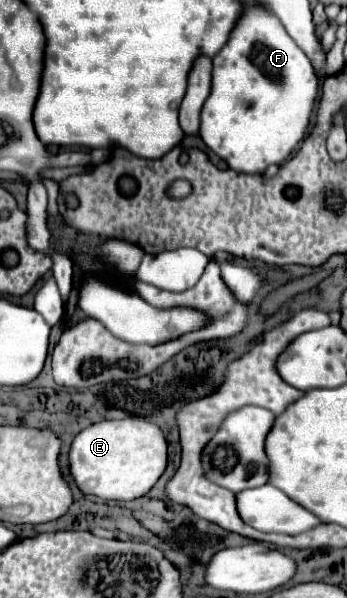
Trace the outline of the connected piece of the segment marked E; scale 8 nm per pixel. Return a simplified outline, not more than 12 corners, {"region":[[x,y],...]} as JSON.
{"region":[[141,417],[73,439],[85,495],[131,501],[165,473],[167,439]]}

